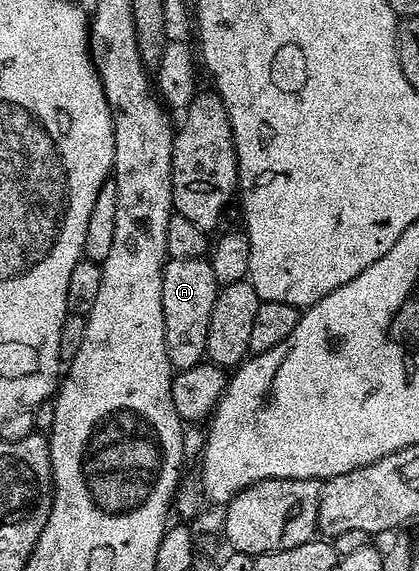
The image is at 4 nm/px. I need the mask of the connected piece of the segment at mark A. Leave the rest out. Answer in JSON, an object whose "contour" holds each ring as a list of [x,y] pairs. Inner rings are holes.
{"contour":[[[210,259],[173,260],[163,266],[161,310],[165,322],[165,346],[172,369],[182,370],[204,363],[207,354],[209,318],[213,314],[220,285],[213,274]]]}

